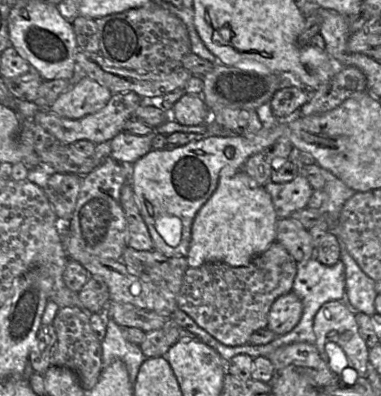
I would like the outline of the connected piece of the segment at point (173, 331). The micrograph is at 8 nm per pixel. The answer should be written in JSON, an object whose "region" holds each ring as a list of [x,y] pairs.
{"region":[[[171,320],[162,329],[147,332],[145,340],[139,346],[146,358],[165,357],[171,346],[181,340],[200,341],[197,336],[179,327]]]}

